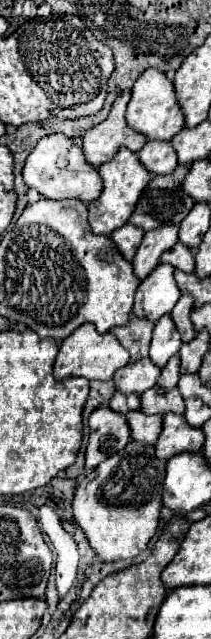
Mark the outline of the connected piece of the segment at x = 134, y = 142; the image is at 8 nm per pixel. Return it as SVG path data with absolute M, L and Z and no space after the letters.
M124 90L114 100L108 118L84 134L82 148L84 148L86 160L92 166L96 168L102 166L122 146L138 152L146 144L146 136L140 132L134 132L134 128L130 128L126 122L124 114L126 114L128 102L130 102L130 90Z

